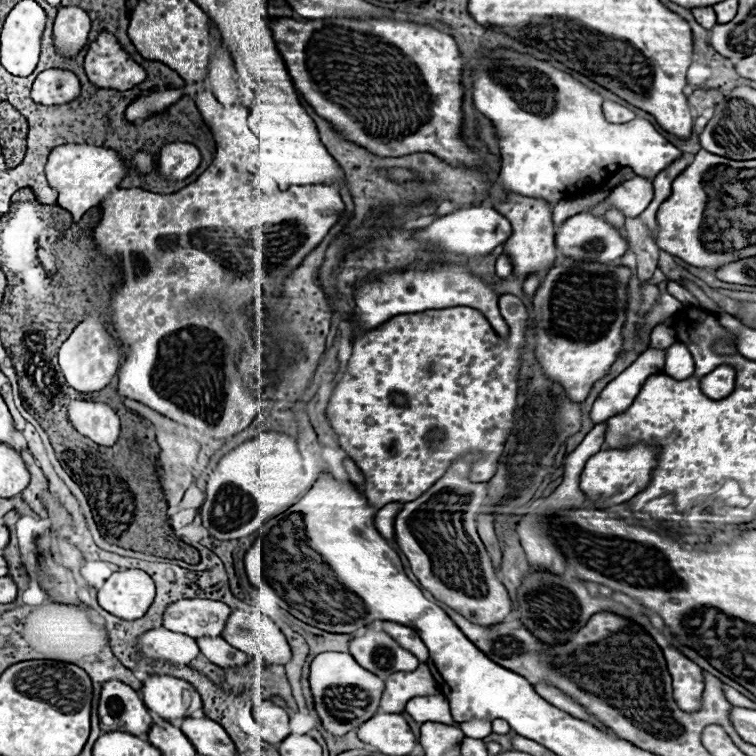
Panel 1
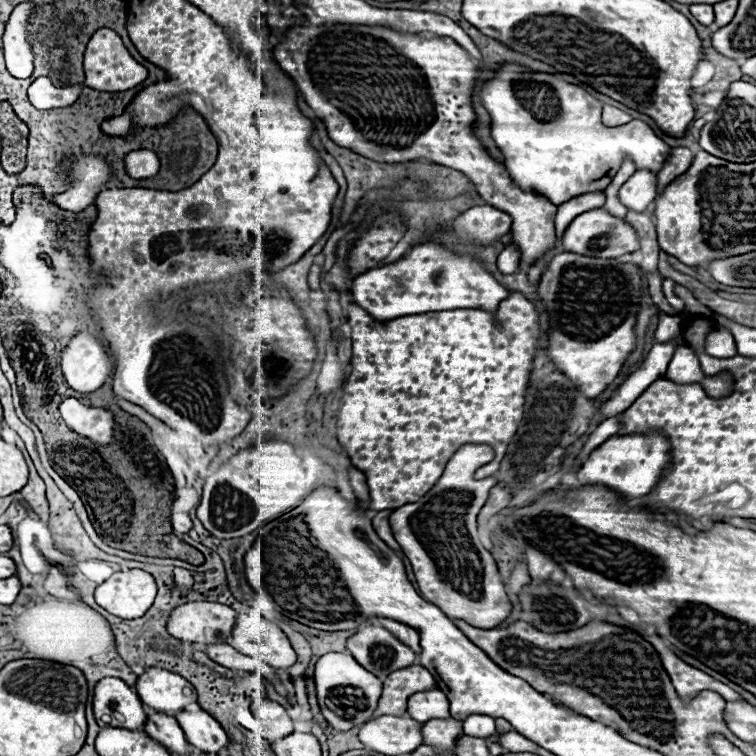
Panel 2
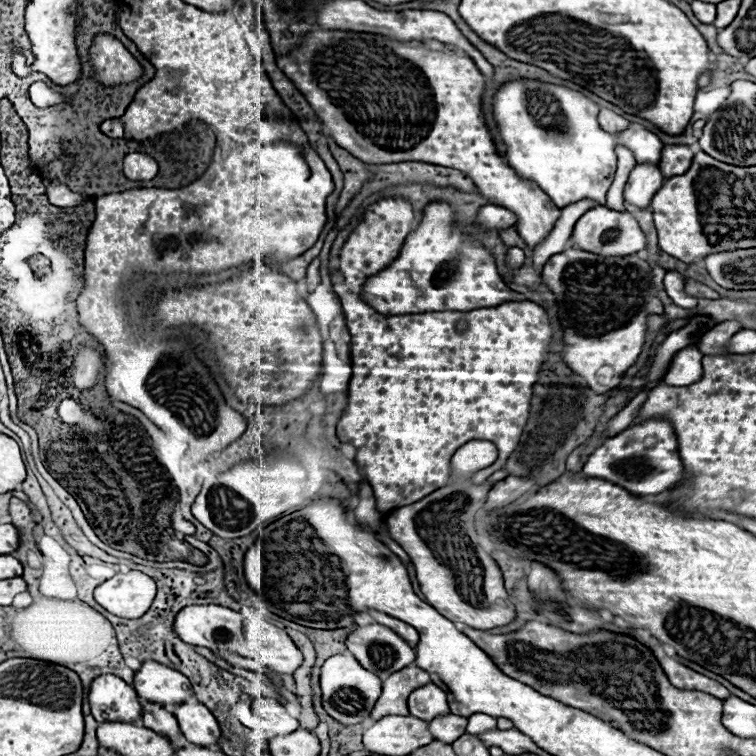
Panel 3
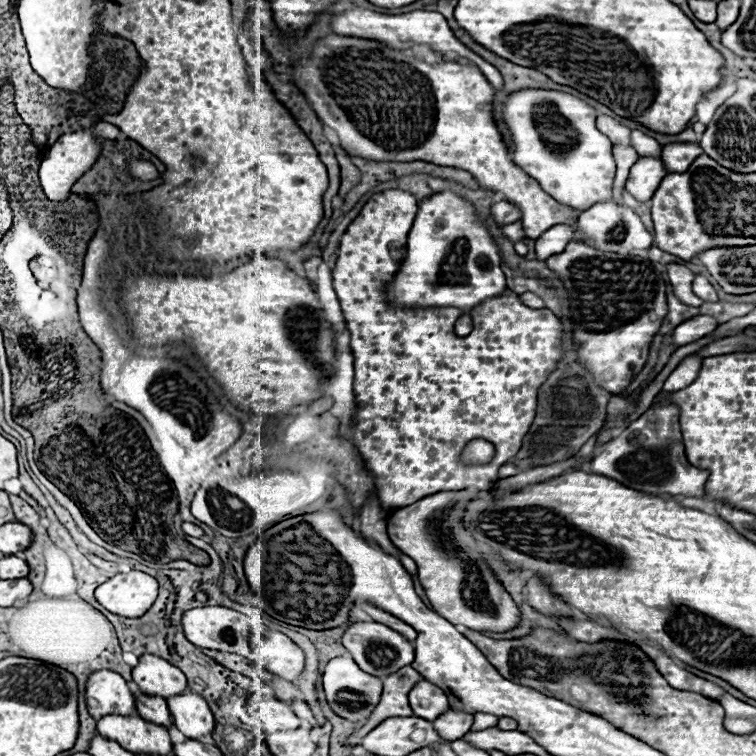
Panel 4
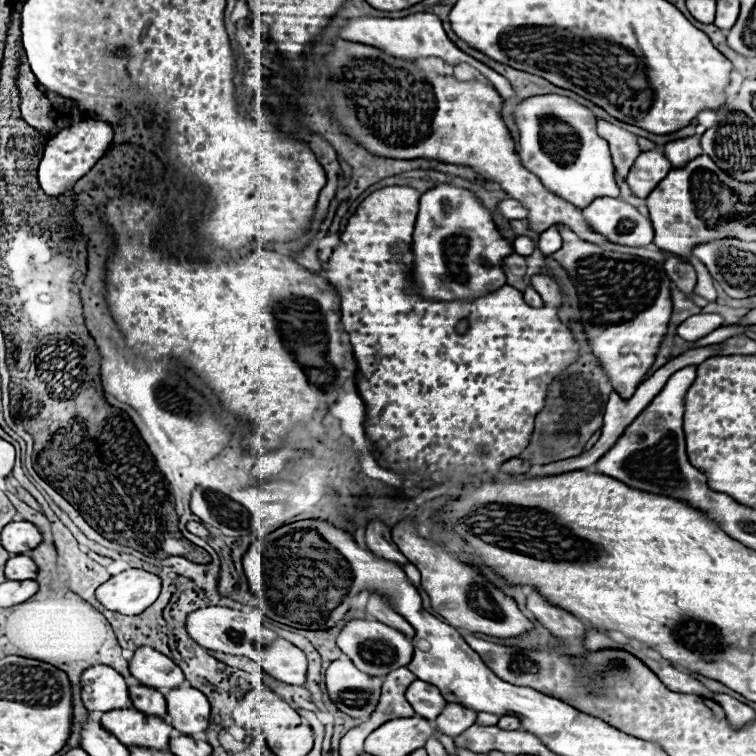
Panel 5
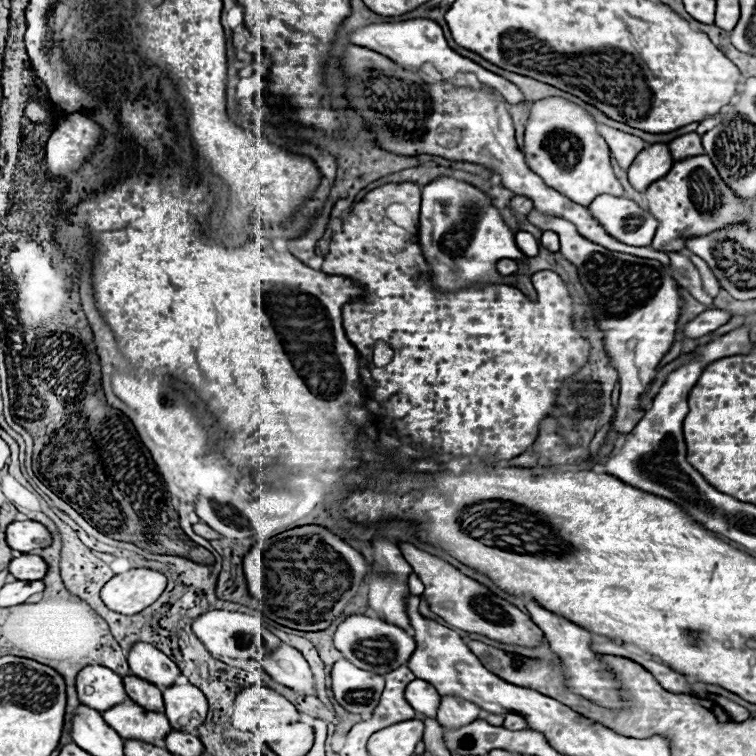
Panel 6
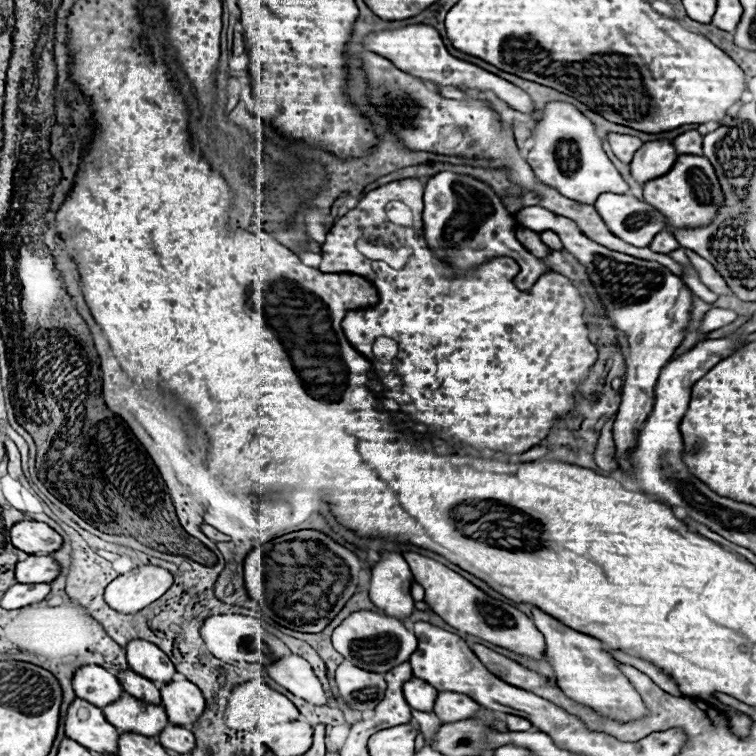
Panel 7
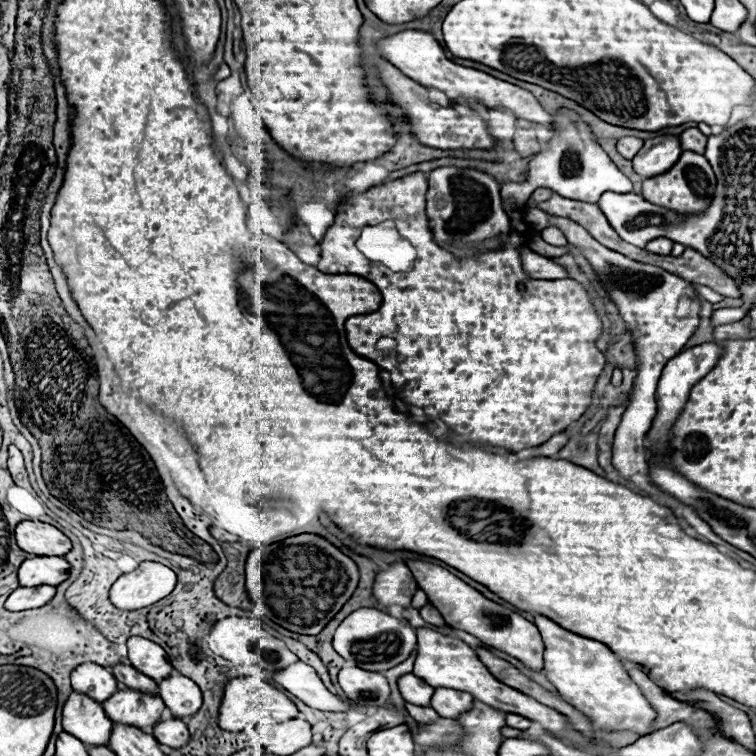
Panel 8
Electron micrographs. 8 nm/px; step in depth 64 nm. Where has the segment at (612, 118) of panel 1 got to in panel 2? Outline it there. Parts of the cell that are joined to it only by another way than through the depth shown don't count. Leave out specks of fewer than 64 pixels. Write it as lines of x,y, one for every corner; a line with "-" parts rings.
604,106
602,110
602,122
606,126
620,126
620,124
628,124
632,120
632,116
628,116
626,112
618,110
618,108
612,108
612,106

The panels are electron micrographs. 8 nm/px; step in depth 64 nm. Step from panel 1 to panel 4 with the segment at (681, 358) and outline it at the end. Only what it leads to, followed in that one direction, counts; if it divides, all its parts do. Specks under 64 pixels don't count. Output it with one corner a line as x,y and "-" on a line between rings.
692,354
692,356
686,356
686,358
682,360
682,364
666,378
662,392
664,392
664,394
674,394
674,392
690,386
690,384
696,380
698,370
700,370
698,358
696,358
694,354

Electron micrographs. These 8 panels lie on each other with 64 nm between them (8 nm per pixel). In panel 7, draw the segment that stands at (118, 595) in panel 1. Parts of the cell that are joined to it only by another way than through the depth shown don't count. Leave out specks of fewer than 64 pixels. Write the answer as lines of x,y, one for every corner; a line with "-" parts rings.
142,564
128,574
118,576
106,586
106,602
124,614
134,614
168,592
174,578
166,568

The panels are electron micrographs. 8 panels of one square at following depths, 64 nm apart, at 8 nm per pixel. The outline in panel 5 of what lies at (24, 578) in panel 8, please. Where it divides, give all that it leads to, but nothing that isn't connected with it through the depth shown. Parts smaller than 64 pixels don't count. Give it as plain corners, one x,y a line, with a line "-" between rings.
18,554
18,556
12,556
6,562
4,574
6,574
6,578
36,578
38,576
38,566
30,556

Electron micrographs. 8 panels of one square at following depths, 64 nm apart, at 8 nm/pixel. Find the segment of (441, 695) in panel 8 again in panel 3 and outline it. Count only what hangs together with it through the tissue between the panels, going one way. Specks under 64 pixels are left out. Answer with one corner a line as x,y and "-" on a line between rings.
446,714
440,718
434,718
430,722
430,732
434,734
436,740
452,744
456,738
460,738
466,732
468,718
466,716
456,716
456,714

